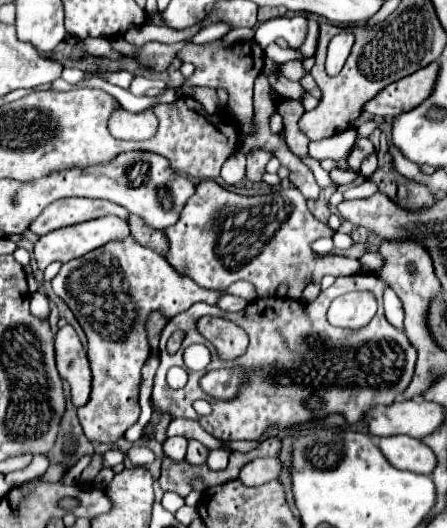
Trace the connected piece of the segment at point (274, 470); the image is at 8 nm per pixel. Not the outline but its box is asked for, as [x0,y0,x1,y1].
[238,457,282,485]

